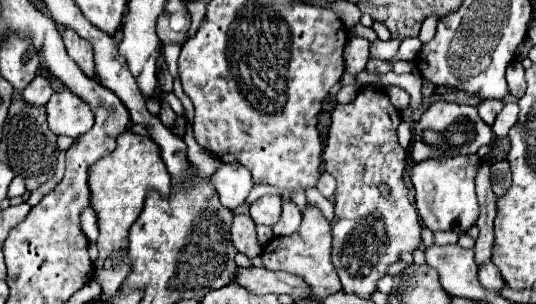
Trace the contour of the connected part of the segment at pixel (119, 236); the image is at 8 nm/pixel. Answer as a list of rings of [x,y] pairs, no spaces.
[[[125,130],[123,136],[119,136],[117,140],[117,148],[109,156],[91,164],[87,184],[91,186],[91,208],[95,210],[99,226],[97,238],[99,258],[95,266],[101,268],[103,262],[111,256],[111,252],[127,248],[129,228],[143,210],[147,190],[155,188],[163,196],[167,196],[171,192],[171,176],[163,160],[159,160],[159,148],[155,148],[155,142],[151,138]]]

